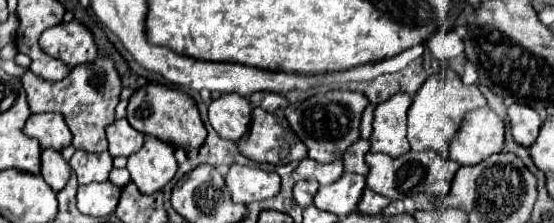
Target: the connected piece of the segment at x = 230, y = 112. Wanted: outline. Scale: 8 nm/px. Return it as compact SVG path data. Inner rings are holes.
M228 93L214 99L208 107L208 121L214 131L228 141L238 141L250 127L252 107L248 99Z

